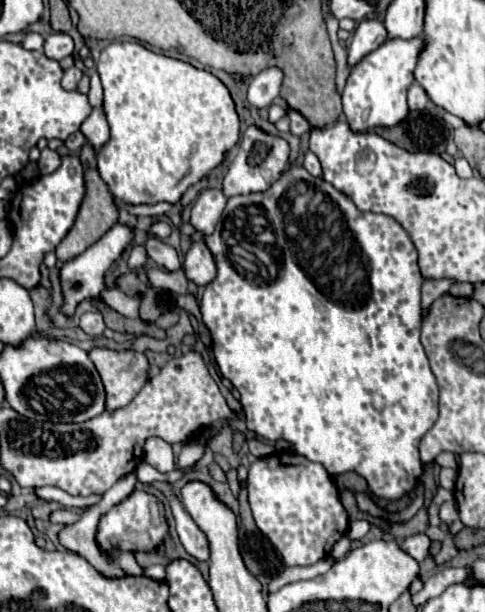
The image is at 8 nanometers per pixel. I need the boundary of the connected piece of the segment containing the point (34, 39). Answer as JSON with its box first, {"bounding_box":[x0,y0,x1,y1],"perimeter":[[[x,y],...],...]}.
{"bounding_box":[22,32,44,50],"perimeter":[[[30,32],[30,34],[26,34],[26,38],[24,38],[24,42],[22,42],[22,46],[26,48],[26,50],[42,50],[42,44],[44,44],[44,38],[40,36],[40,34],[36,34],[36,32]]]}

